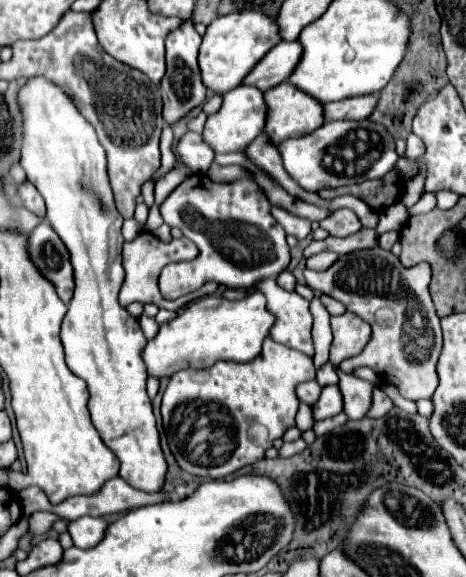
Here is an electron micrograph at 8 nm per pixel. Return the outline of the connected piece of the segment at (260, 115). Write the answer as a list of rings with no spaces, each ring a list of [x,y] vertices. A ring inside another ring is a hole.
[[[237,86],[223,94],[221,108],[207,116],[203,140],[213,148],[215,154],[229,154],[229,152],[243,152],[263,130],[267,116],[267,106],[263,100],[263,92],[253,86]]]

